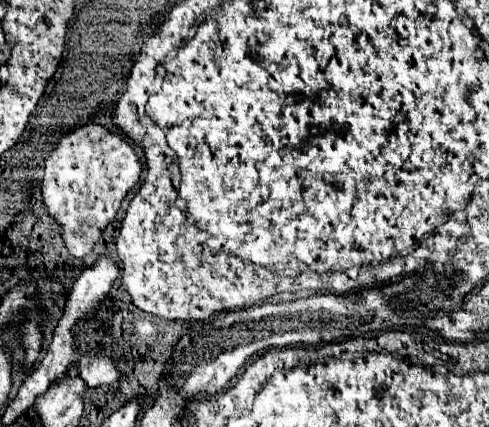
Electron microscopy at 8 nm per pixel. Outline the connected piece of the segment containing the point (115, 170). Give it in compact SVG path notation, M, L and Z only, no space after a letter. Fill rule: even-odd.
M88 123L72 133L64 133L56 149L46 159L42 199L48 215L60 225L60 235L68 253L84 259L102 239L104 229L114 221L122 199L138 183L142 163L134 147L120 133Z

